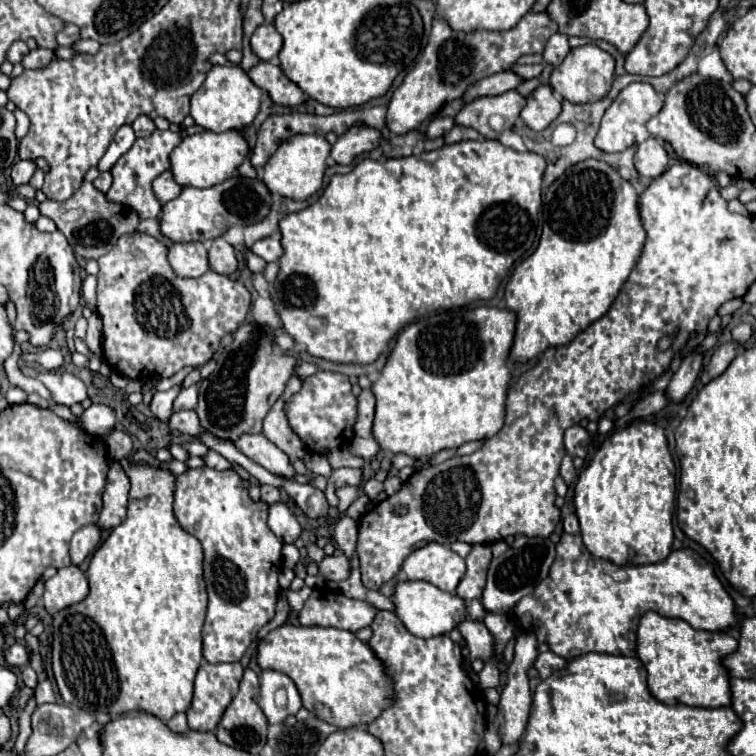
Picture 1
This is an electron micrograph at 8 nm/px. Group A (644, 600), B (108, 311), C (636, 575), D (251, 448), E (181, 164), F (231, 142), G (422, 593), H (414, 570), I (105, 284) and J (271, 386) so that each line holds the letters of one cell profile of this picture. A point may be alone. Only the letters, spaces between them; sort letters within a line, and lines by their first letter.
A C
B I
D
E F
G
H
J

